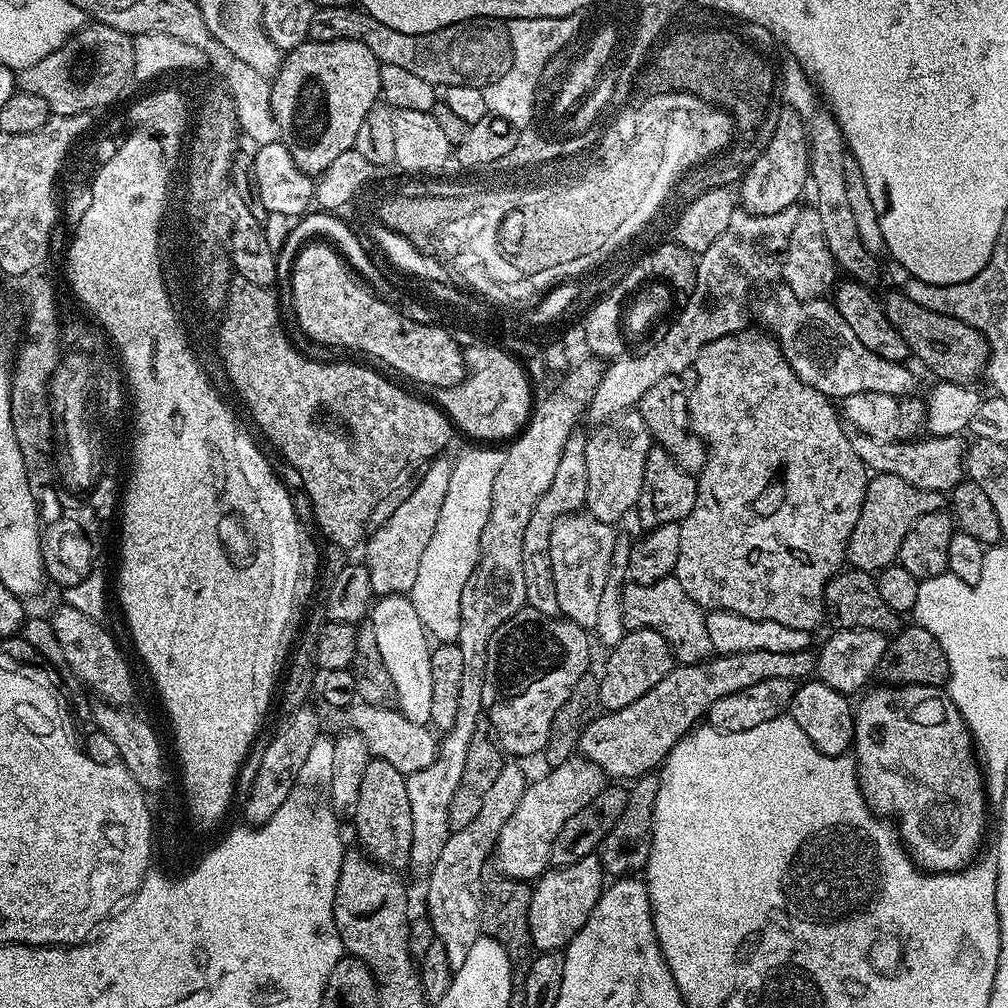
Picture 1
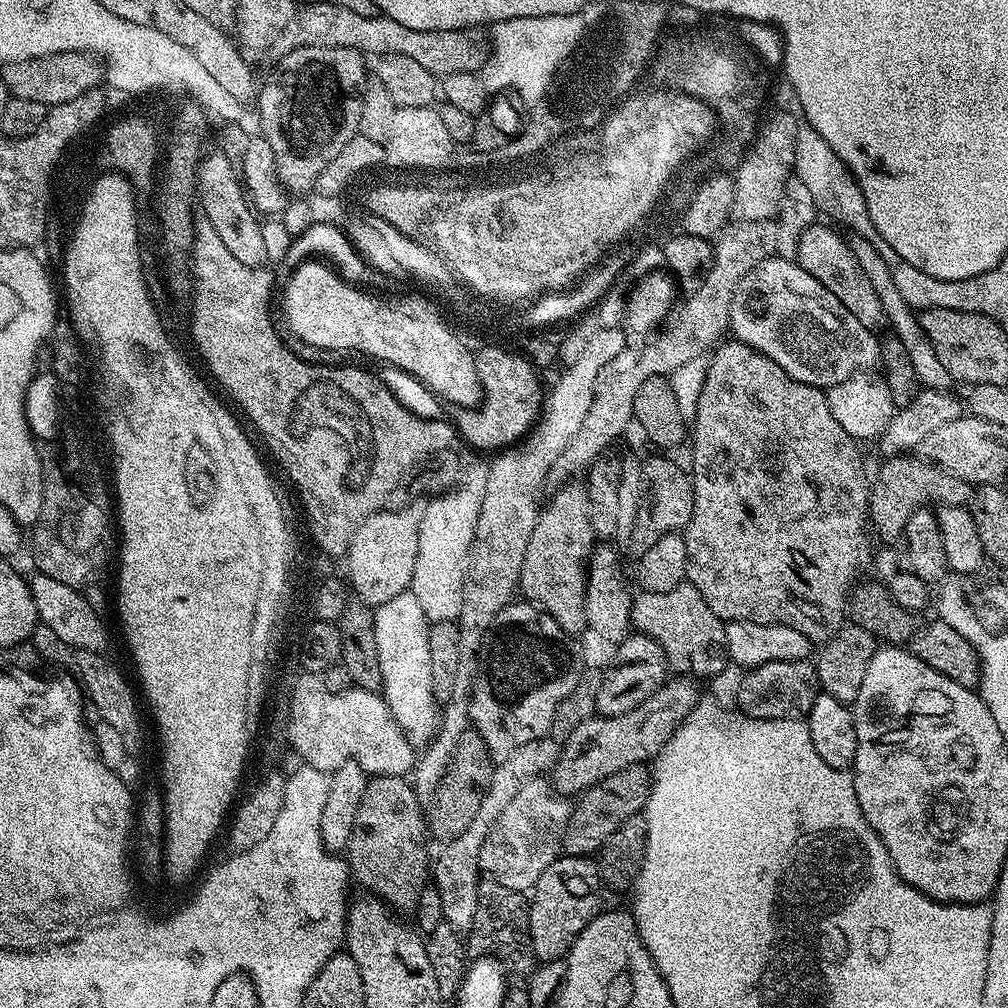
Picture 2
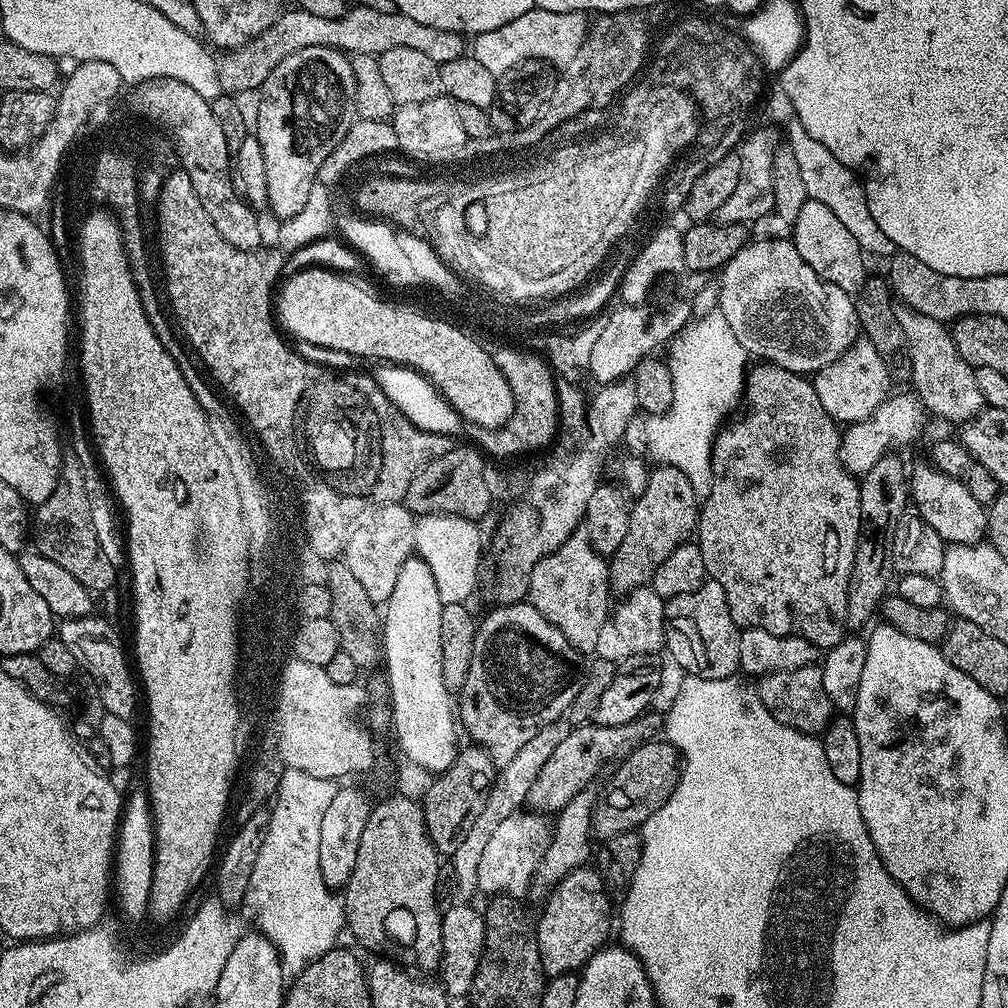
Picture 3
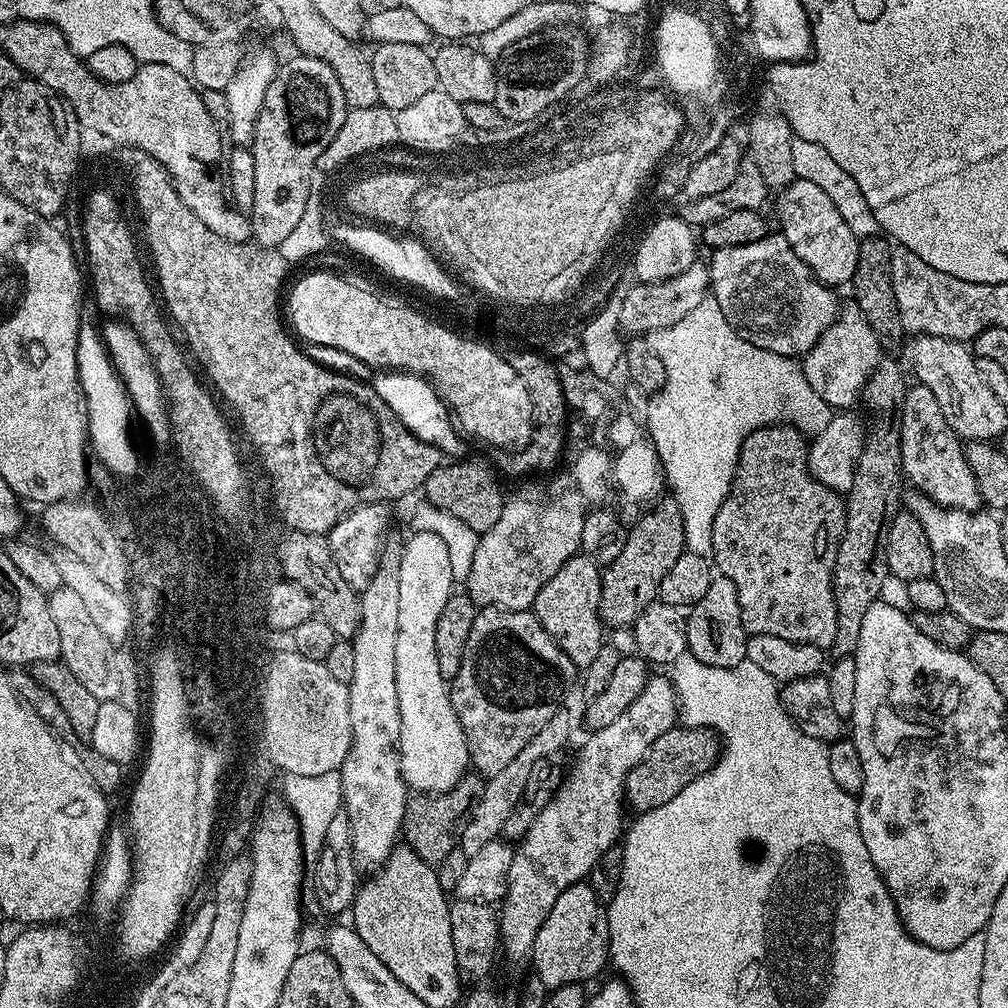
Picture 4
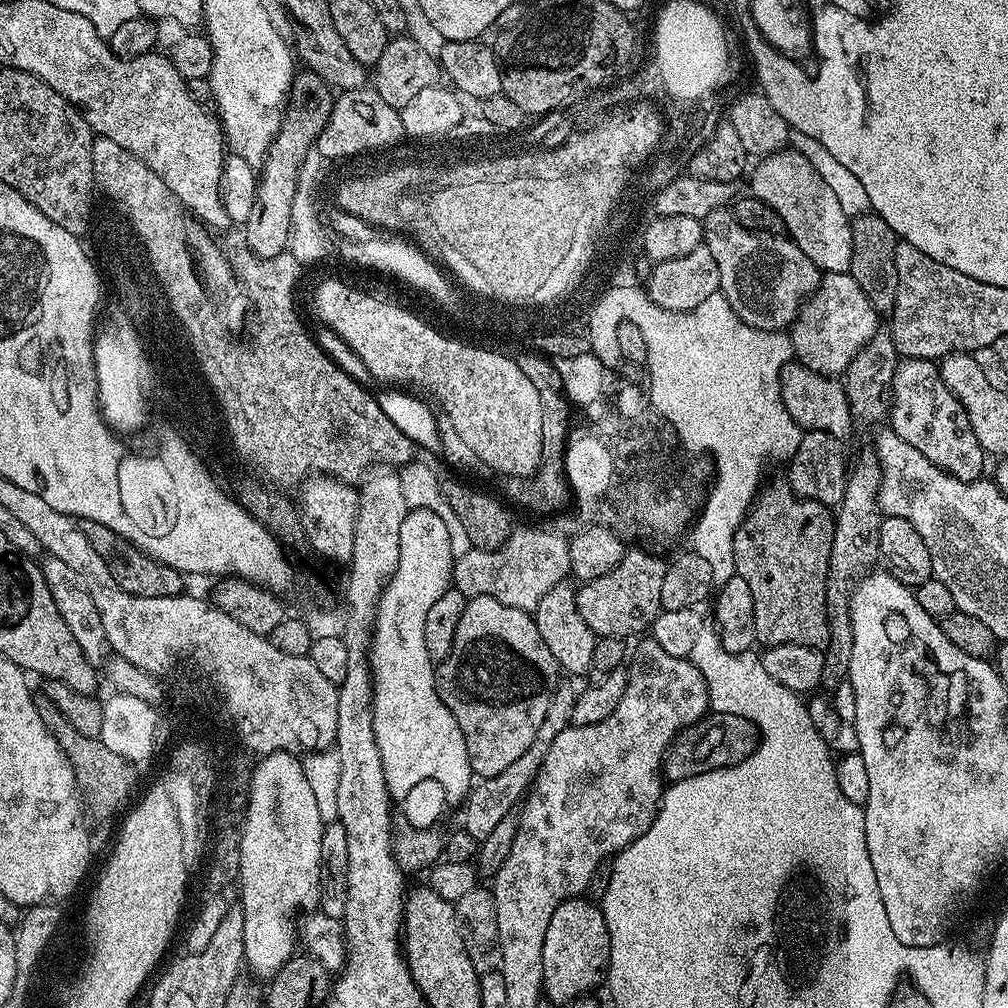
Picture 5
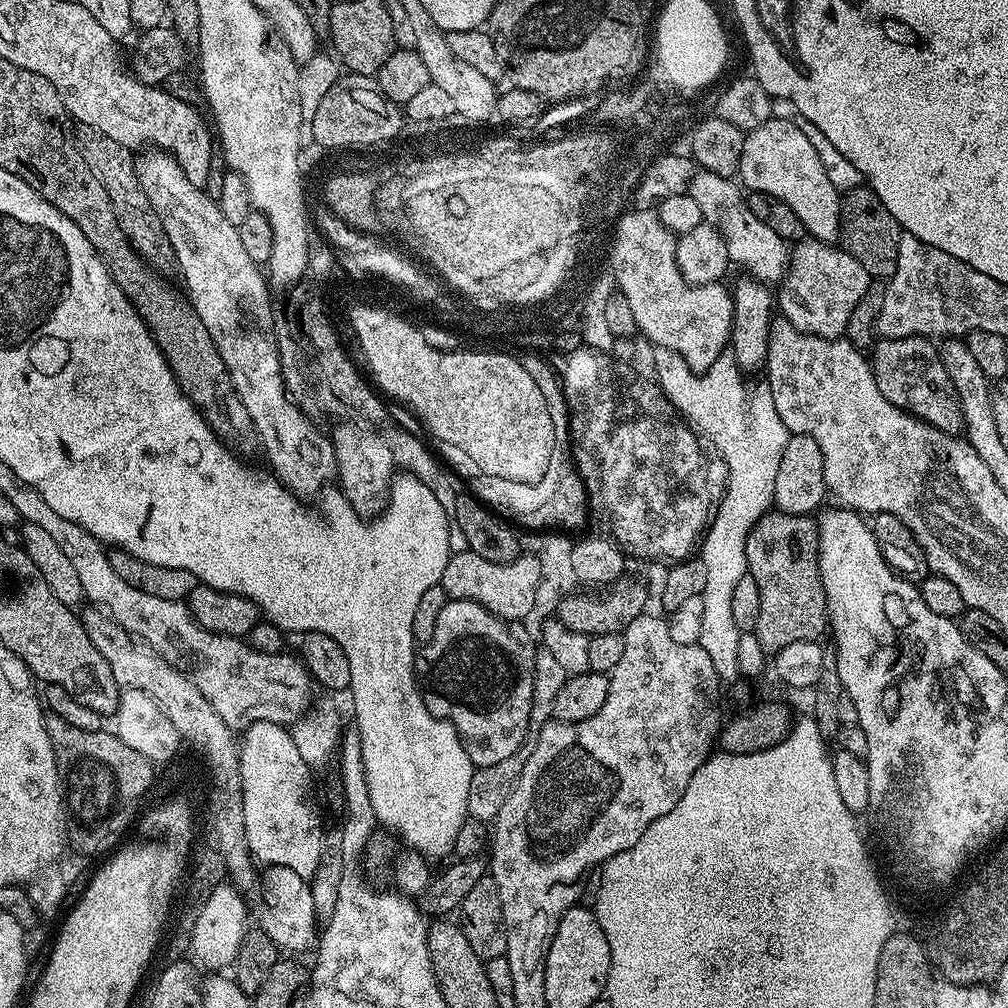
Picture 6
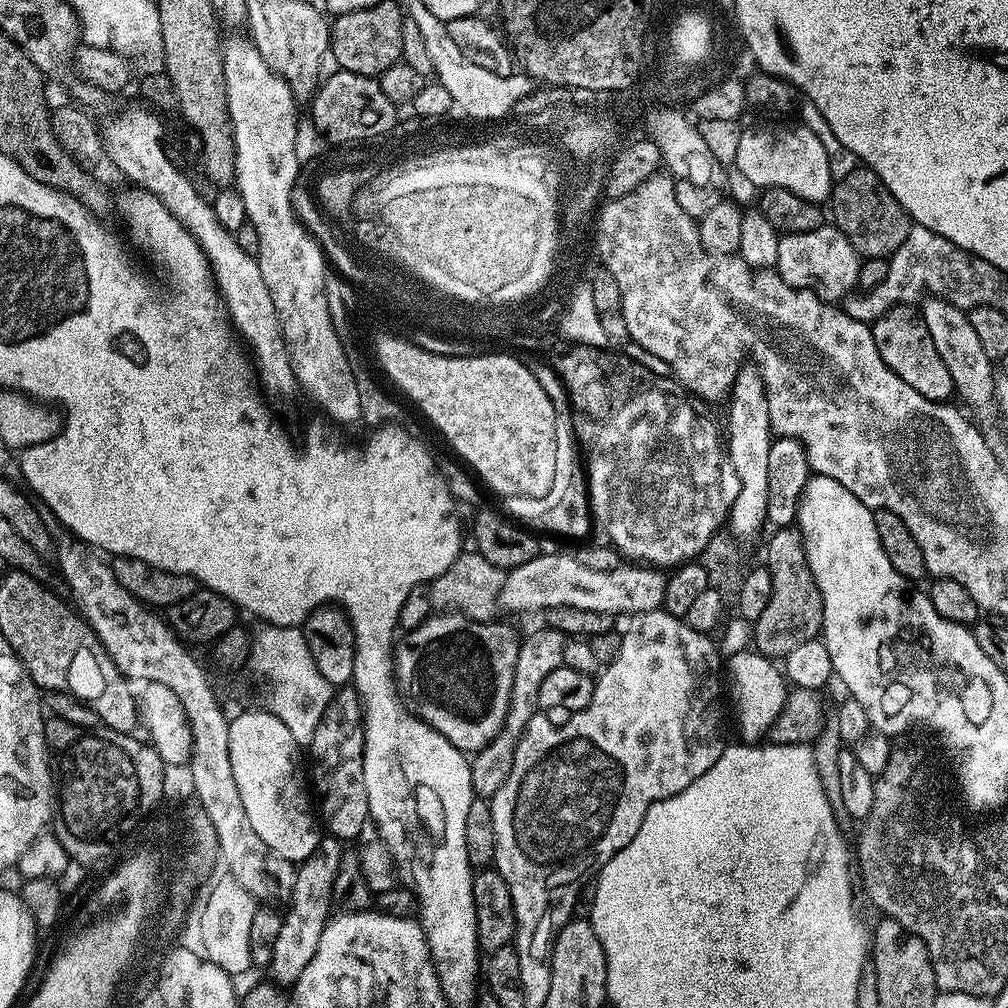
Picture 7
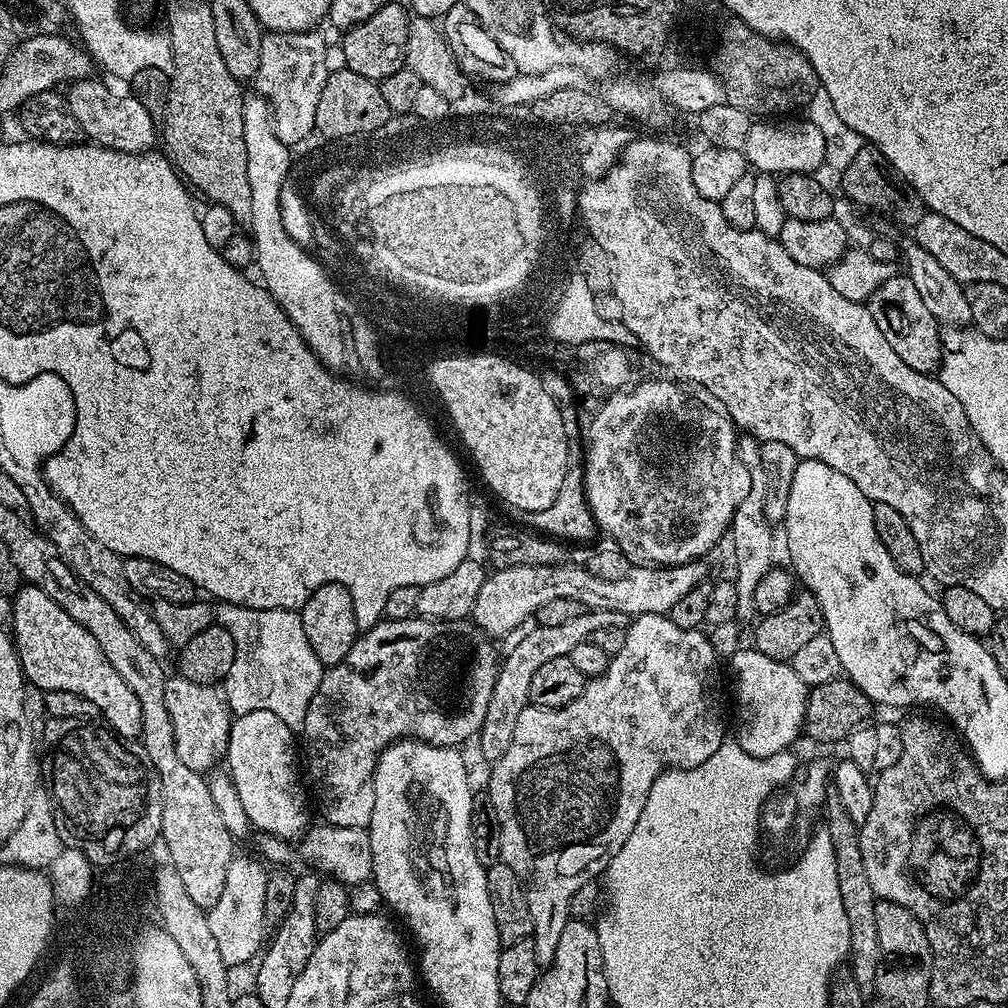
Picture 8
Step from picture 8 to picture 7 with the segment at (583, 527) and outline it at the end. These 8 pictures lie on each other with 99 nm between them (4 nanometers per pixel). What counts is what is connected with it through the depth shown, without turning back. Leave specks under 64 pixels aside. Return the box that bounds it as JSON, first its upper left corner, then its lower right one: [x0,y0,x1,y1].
[540,363,594,541]

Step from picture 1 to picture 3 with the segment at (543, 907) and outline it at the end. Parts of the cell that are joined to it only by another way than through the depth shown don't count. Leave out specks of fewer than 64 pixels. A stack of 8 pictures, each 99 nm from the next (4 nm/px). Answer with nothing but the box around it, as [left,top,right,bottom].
[535,866,614,977]

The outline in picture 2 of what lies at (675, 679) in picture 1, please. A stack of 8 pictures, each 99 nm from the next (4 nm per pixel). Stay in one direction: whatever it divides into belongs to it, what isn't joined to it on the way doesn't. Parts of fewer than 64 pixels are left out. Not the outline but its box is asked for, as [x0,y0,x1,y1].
[550,678,702,798]

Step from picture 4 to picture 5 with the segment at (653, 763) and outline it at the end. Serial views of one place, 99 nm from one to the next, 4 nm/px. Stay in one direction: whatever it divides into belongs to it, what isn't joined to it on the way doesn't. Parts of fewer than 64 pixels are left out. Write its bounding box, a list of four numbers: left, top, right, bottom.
[662,712,758,782]

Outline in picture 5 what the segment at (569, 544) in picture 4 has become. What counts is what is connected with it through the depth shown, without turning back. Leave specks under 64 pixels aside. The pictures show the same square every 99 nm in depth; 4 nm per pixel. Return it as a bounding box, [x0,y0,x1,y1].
[452,526,571,612]

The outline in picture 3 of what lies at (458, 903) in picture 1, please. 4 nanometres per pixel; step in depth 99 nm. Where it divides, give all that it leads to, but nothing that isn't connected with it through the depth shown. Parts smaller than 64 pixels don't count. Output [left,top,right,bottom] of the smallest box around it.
[450,718,570,898]

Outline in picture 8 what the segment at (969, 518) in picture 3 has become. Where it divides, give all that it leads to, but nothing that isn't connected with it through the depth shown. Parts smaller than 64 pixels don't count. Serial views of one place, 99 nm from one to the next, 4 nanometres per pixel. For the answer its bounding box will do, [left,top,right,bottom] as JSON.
[866,274,942,374]

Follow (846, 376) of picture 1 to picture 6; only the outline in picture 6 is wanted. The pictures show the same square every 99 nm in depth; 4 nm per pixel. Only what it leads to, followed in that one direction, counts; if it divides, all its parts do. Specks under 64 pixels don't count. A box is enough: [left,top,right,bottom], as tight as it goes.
[690,171,790,286]

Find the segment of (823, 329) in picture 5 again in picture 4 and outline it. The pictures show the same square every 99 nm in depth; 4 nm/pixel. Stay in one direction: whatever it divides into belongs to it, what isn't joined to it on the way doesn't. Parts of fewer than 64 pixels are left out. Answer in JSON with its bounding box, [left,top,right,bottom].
[802,307,882,410]

